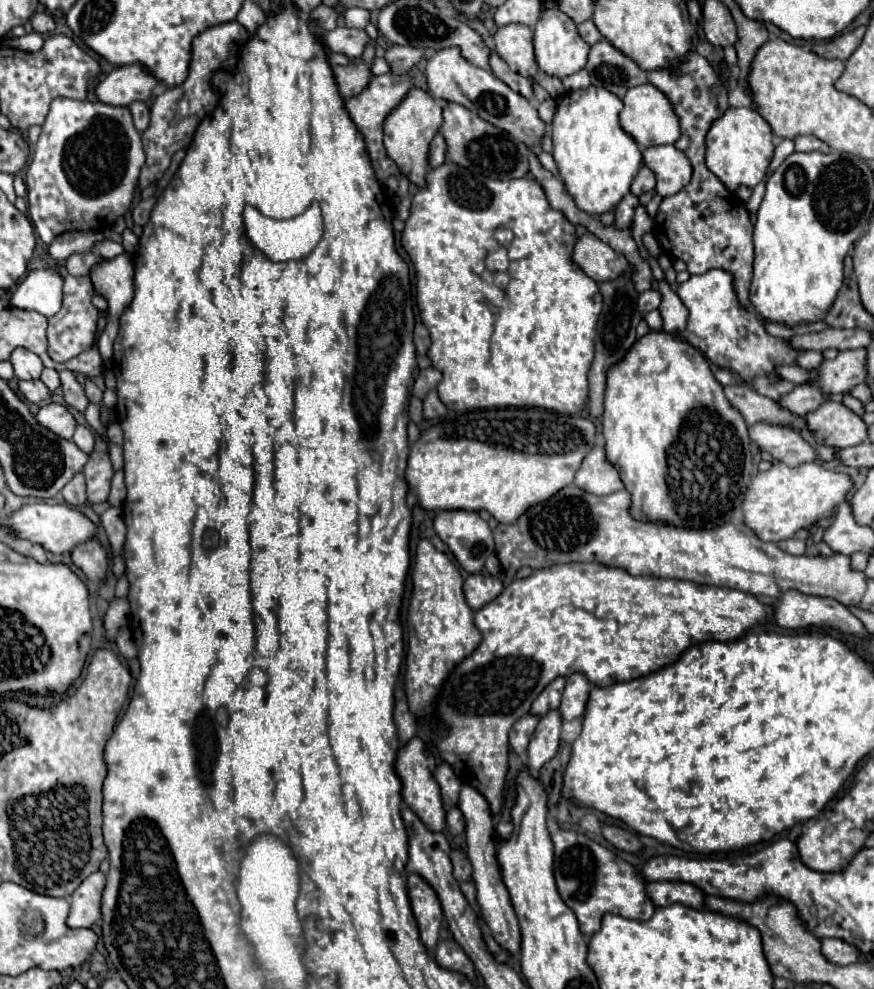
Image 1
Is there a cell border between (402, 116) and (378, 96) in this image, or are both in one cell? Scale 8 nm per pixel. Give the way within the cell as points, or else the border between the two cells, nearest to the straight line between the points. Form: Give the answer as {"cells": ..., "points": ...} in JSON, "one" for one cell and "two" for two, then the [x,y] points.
{"cells":"two","points":[[401,175],[397,164],[387,155],[384,146],[383,125],[387,115],[403,102],[403,99],[407,97],[409,91],[414,86]]}

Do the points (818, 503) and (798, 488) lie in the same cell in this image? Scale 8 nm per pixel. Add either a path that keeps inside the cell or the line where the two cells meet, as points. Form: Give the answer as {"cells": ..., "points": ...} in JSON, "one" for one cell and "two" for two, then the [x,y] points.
{"cells":"one","points":[[807,493]]}

